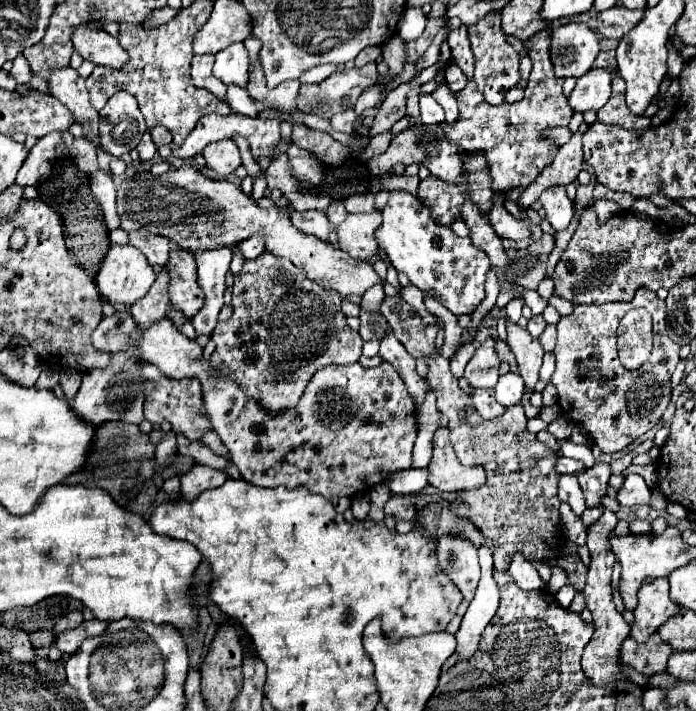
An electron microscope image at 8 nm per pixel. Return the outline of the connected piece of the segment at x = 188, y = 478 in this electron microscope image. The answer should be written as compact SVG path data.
M195 464L189 472L185 472L181 476L181 492L187 498L195 498L203 490L221 486L225 480L227 480L227 474L223 470L215 470L209 466Z

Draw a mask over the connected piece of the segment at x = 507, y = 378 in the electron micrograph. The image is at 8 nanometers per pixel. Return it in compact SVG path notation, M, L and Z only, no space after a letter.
M505 374L499 378L497 386L495 386L495 400L501 404L501 406L513 406L513 404L519 404L521 402L521 396L523 396L523 378L517 376L517 374Z

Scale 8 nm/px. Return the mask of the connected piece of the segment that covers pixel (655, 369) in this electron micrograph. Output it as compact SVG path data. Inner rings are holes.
M637 290L637 296L629 304L575 306L573 314L561 316L557 322L557 346L553 354L557 368L551 376L551 384L557 388L559 406L569 420L585 426L603 452L619 452L649 432L661 420L671 400L671 374L679 362L679 344L667 336L665 302L651 290ZM635 306L645 306L653 316L653 348L649 360L639 366L639 370L627 370L617 358L615 328L627 310Z

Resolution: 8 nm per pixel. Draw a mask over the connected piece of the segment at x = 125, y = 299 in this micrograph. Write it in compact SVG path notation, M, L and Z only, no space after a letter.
M109 244L109 250L105 254L105 258L101 260L99 272L95 276L95 284L97 290L101 292L101 296L107 302L121 302L121 304L133 304L135 300L139 300L141 296L145 296L151 288L155 280L155 272L149 266L147 258L143 258L143 254L139 250L135 250L133 246L119 246L119 244Z

